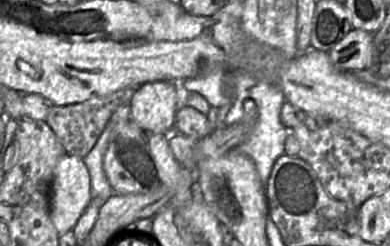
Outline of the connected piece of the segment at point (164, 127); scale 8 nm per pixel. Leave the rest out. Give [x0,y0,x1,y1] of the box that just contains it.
[130,81,177,135]

